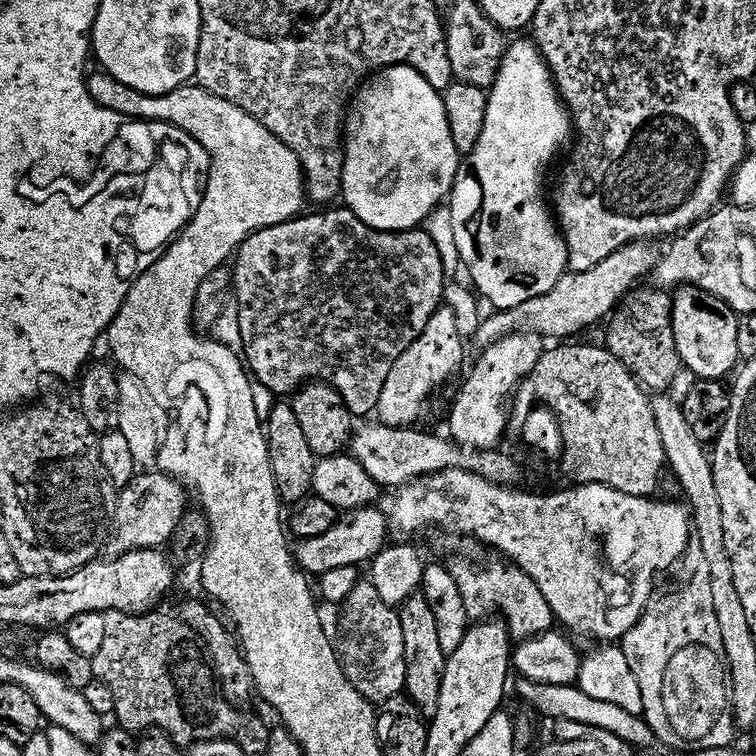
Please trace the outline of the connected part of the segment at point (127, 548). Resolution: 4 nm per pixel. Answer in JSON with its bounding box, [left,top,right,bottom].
[106,470,190,554]

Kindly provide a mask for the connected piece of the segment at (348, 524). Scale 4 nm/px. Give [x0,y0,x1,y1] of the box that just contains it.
[294,506,389,578]

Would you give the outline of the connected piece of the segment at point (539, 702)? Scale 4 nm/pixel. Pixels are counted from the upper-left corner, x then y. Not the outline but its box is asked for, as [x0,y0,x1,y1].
[516,679,653,749]

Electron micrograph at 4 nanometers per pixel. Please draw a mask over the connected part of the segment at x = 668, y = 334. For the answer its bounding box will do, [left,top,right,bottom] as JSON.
[606,286,682,394]

